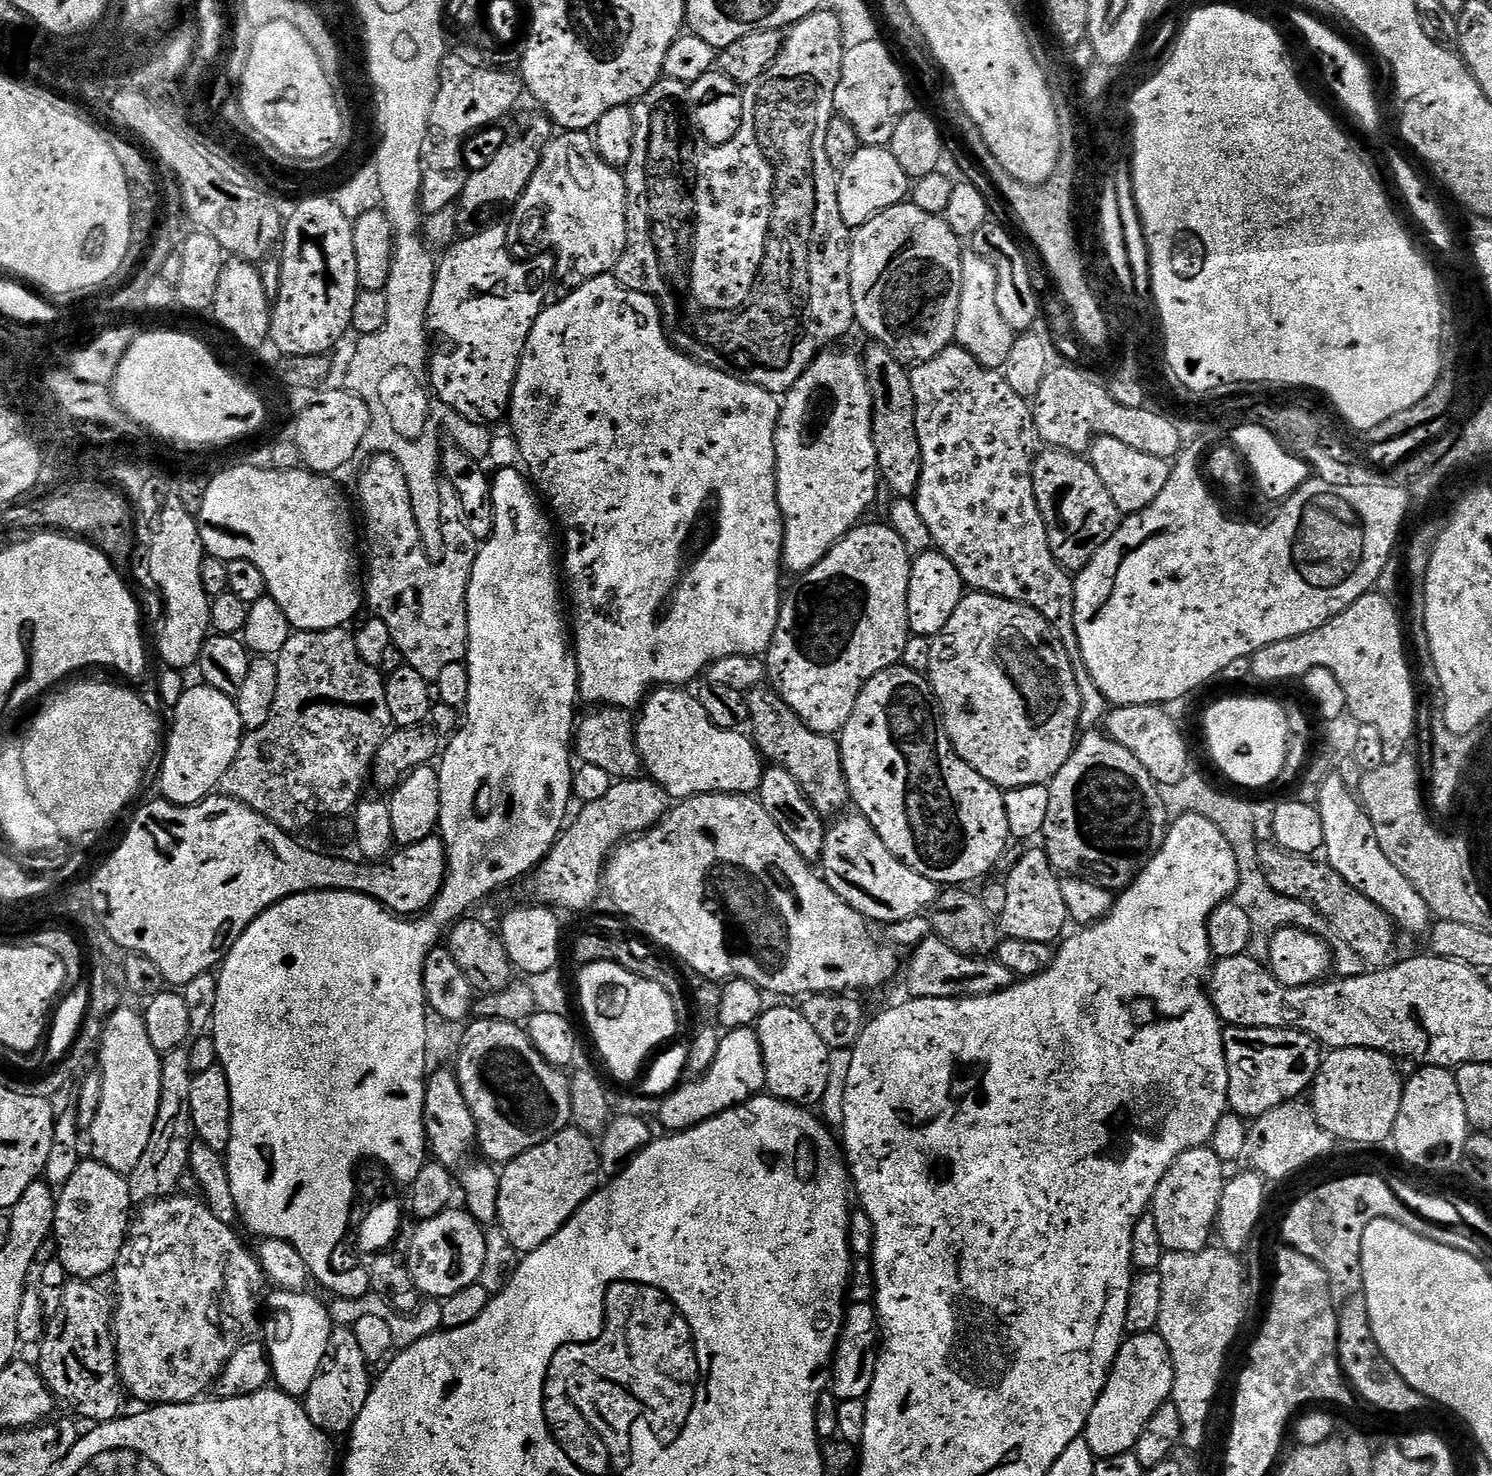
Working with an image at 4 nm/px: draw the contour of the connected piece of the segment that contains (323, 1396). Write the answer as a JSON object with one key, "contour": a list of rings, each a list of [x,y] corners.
{"contour":[[[333,1327],[330,1342],[327,1343],[325,1367],[321,1369],[307,1395],[304,1397],[307,1416],[314,1426],[325,1434],[332,1432],[347,1433],[355,1417],[361,1412],[365,1399],[368,1396],[367,1385],[360,1386],[358,1380],[362,1379],[368,1363],[363,1358],[356,1336],[351,1327]]]}

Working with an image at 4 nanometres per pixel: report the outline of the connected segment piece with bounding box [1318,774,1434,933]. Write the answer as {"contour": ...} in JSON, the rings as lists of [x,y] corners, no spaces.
{"contour":[[[1337,775],[1326,776],[1321,786],[1318,807],[1324,835],[1322,852],[1328,865],[1338,870],[1338,874],[1342,874],[1342,878],[1350,882],[1354,890],[1366,894],[1370,902],[1377,904],[1401,933],[1427,933],[1434,923],[1428,903],[1406,876],[1399,873],[1398,867],[1386,858],[1386,854],[1382,854],[1382,847],[1378,846],[1378,837],[1374,834],[1368,813],[1353,791],[1348,790]]]}

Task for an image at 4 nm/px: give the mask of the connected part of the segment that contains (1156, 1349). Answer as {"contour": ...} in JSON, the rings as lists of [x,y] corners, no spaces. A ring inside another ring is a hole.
{"contour":[[[1156,1332],[1128,1336],[1121,1344],[1116,1360],[1108,1372],[1108,1381],[1104,1387],[1104,1393],[1098,1398],[1094,1410],[1090,1410],[1090,1418],[1084,1427],[1082,1438],[1088,1443],[1093,1454],[1099,1458],[1101,1456],[1117,1456],[1133,1451],[1142,1430],[1146,1430],[1146,1422],[1150,1422],[1150,1418],[1154,1418],[1156,1411],[1171,1401],[1173,1386],[1174,1370],[1164,1339]]]}

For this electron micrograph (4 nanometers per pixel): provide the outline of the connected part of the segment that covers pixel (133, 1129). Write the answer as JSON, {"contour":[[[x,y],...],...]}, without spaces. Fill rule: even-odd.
{"contour":[[[120,1006],[106,1017],[103,1024],[98,1032],[100,1101],[90,1129],[91,1155],[110,1166],[110,1170],[129,1174],[141,1161],[158,1117],[162,1054],[150,1042],[146,1022],[139,1011],[136,1013],[132,1008]]]}

